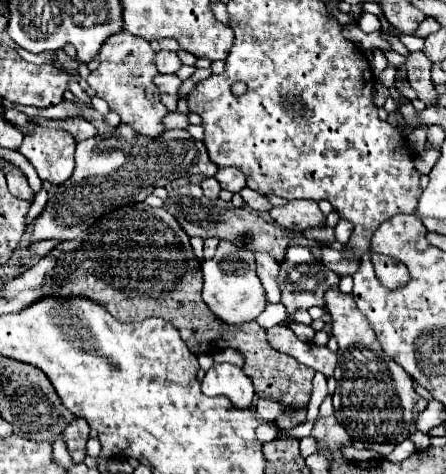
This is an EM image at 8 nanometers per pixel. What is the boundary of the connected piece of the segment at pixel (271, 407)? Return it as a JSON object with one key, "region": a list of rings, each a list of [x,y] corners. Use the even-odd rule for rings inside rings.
{"region":[[[259,398],[256,409],[257,413],[259,413],[259,417],[263,419],[263,421],[275,421],[281,413],[289,413],[291,411],[291,407],[285,407],[282,402],[267,399],[267,398]]]}

